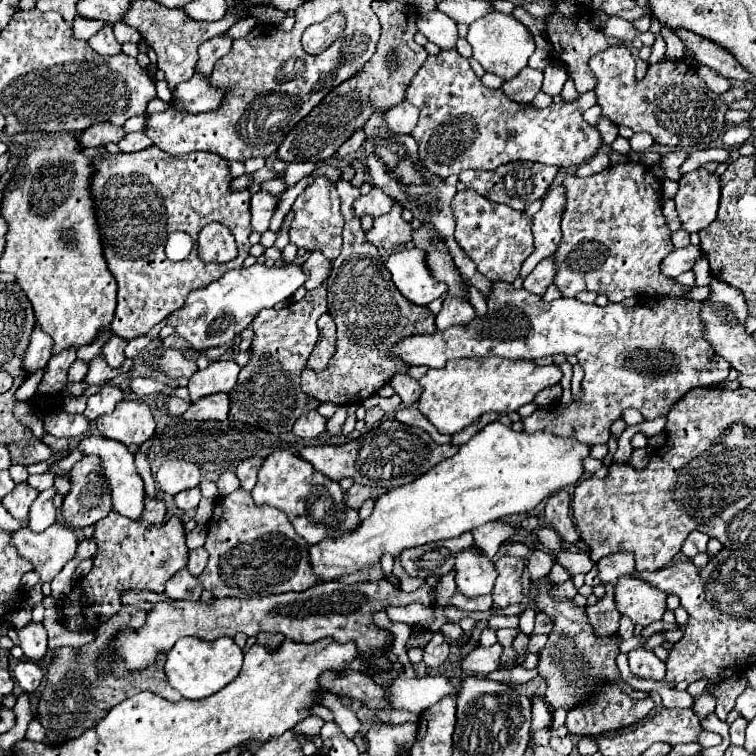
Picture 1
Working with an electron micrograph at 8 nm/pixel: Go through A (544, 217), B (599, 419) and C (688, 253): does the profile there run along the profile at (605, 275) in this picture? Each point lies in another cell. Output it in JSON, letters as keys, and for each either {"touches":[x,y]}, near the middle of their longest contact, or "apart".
{"A":{"touches":[561,218]},"B":{"touches":[647,295]},"C":{"touches":[661,270]}}

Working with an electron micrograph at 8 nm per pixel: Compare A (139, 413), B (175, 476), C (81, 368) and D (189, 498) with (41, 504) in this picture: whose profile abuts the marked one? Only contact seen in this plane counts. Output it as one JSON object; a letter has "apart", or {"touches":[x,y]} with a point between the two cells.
{"A":"apart","B":"apart","C":"apart","D":"apart"}

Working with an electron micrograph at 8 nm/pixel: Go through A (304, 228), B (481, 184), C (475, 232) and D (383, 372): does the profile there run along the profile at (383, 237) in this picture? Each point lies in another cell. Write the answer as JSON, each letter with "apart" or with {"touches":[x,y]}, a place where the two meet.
{"A":"apart","B":"apart","C":"apart","D":{"touches":[370,243]}}

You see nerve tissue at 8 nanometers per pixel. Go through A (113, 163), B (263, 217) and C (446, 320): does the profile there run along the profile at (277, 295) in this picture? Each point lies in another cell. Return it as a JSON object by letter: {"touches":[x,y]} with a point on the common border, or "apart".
{"A":{"touches":[203,287]},"B":"apart","C":"apart"}

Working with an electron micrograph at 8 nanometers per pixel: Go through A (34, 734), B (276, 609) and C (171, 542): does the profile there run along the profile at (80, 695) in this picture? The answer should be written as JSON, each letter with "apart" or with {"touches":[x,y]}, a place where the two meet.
{"A":{"touches":[42,726]},"B":{"touches":[130,628]},"C":{"touches":[108,619]}}

